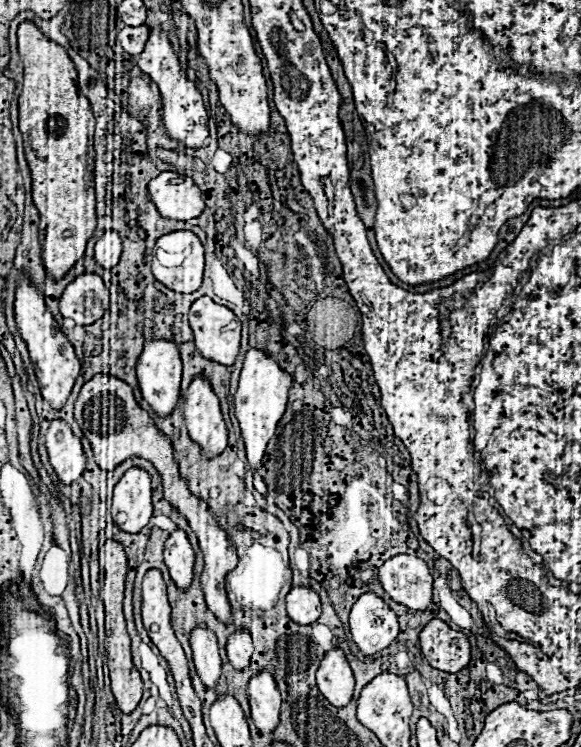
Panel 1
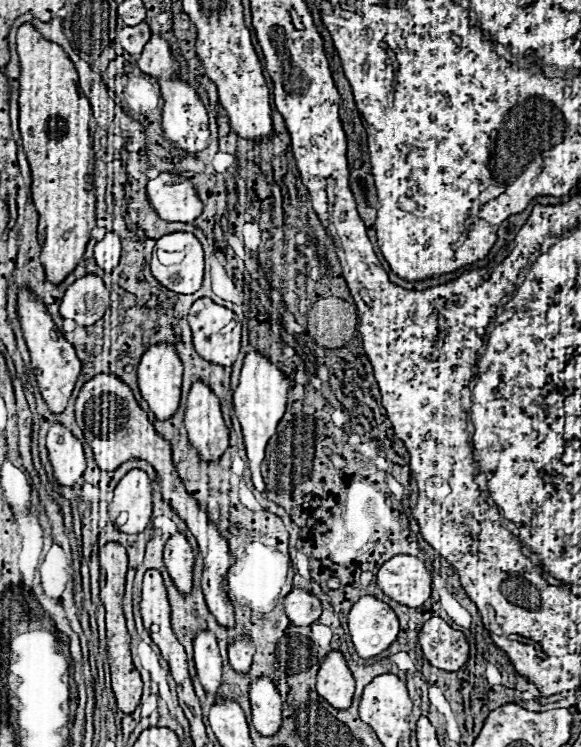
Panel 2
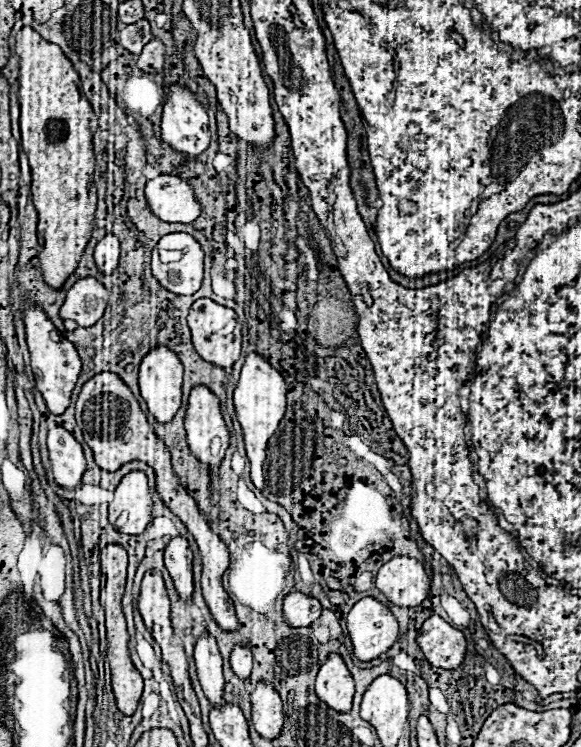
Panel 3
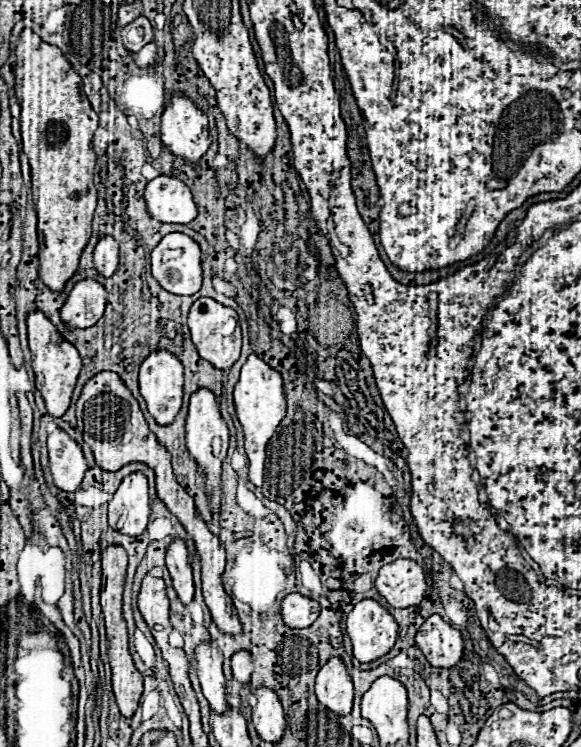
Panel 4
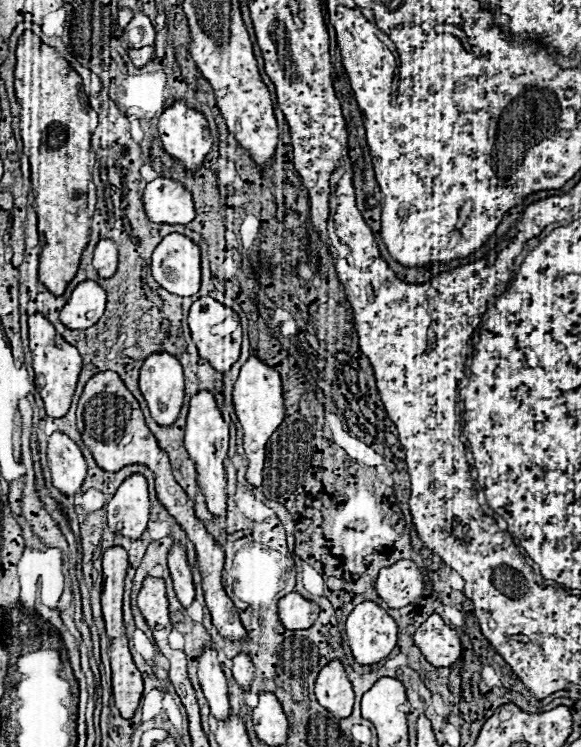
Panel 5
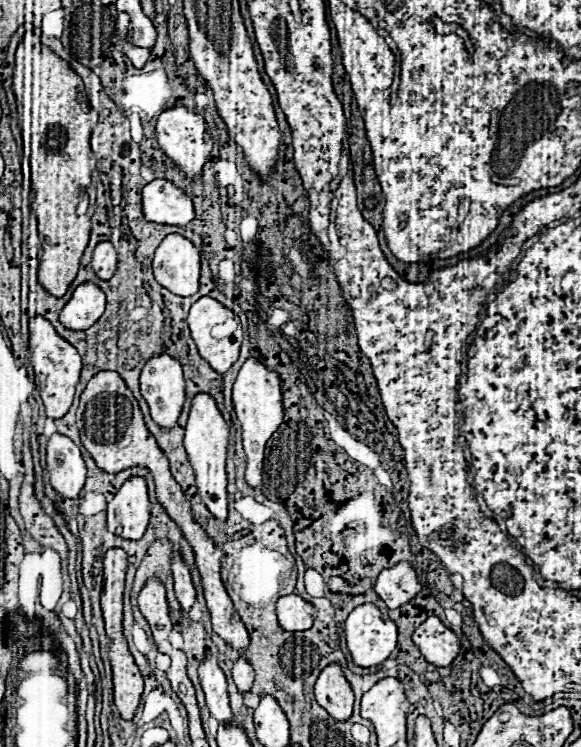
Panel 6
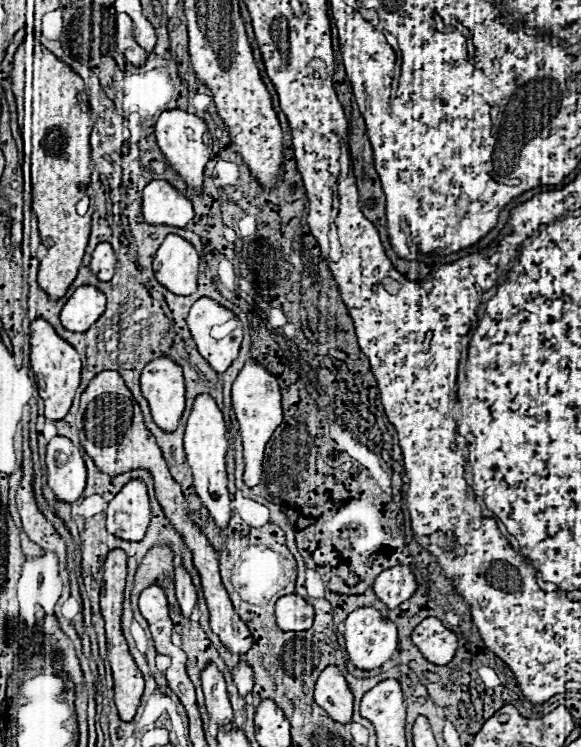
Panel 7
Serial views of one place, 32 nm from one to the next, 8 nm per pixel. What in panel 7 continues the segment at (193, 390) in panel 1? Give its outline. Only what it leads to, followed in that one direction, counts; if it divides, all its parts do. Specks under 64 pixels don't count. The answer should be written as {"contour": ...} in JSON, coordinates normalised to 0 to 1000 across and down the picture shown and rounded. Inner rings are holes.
{"contour":[[[344,527],[334,535],[324,568],[320,568],[320,581],[317,581],[317,602],[324,610],[324,621],[330,627],[334,637],[334,653],[337,661],[344,664],[348,675],[358,680],[365,696],[375,704],[389,704],[396,696],[396,667],[389,656],[389,565],[382,560],[382,552],[375,549],[372,538],[358,527]]]}

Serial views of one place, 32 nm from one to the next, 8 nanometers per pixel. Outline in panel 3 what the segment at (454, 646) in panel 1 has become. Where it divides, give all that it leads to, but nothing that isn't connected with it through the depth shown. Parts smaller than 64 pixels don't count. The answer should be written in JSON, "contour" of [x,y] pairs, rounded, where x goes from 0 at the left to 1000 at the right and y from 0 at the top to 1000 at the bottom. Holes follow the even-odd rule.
{"contour":[[[744,825],[730,833],[716,854],[733,884],[764,897],[785,897],[802,878],[802,854],[781,843],[757,825]]]}

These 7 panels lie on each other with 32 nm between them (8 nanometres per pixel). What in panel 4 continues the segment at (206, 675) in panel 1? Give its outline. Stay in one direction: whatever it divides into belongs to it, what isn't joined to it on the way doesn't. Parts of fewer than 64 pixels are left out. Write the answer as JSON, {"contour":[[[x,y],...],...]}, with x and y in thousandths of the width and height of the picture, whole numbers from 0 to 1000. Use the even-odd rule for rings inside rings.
{"contour":[[[368,857],[348,859],[337,867],[337,886],[341,886],[344,918],[348,918],[348,926],[351,926],[355,937],[361,940],[361,948],[368,953],[386,953],[386,948],[392,948],[392,940],[386,934],[389,908],[382,902],[379,873],[375,873]]]}

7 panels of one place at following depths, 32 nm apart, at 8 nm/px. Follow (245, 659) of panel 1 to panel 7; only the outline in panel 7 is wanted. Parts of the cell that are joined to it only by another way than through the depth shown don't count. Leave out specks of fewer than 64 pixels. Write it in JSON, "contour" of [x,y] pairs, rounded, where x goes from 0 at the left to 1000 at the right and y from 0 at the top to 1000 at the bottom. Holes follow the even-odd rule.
{"contour":[[[413,884],[410,892],[399,897],[399,910],[413,926],[413,932],[423,932],[434,926],[434,916],[437,916],[437,897],[420,886]]]}

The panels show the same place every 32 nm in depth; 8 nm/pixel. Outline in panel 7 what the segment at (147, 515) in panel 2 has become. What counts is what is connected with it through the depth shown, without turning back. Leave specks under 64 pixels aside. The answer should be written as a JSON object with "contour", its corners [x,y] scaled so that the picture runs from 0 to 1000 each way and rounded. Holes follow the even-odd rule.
{"contour":[[[241,640],[224,643],[186,675],[182,691],[186,712],[210,723],[244,723],[258,699],[258,672],[251,648]]]}

